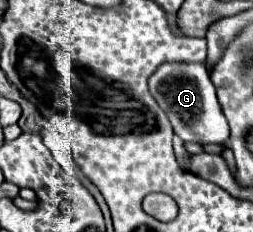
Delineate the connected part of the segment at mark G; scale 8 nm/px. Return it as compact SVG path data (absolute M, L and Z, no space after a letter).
M164 63L150 77L150 93L158 105L168 111L168 119L174 127L174 133L182 141L204 143L226 143L228 141L228 123L220 113L214 85L210 81L210 71L206 63Z

